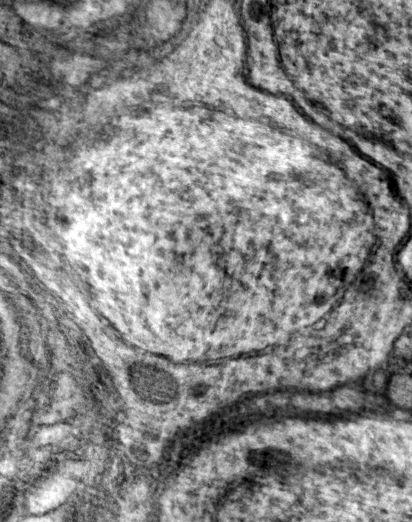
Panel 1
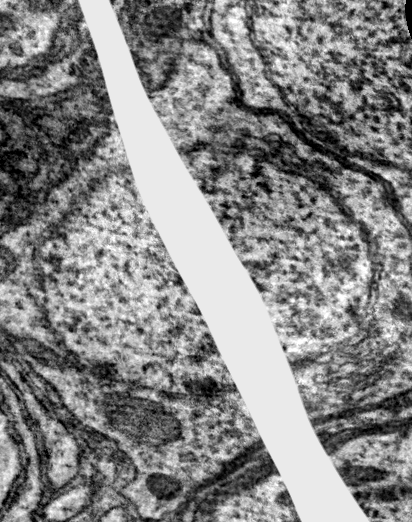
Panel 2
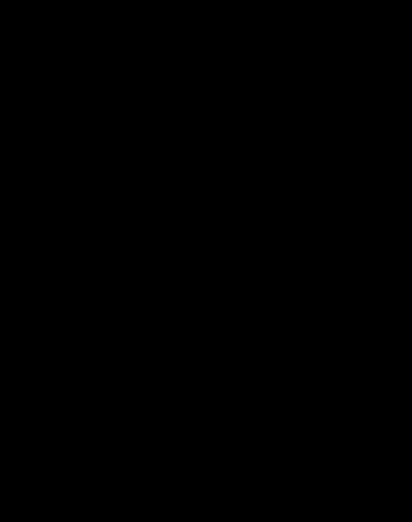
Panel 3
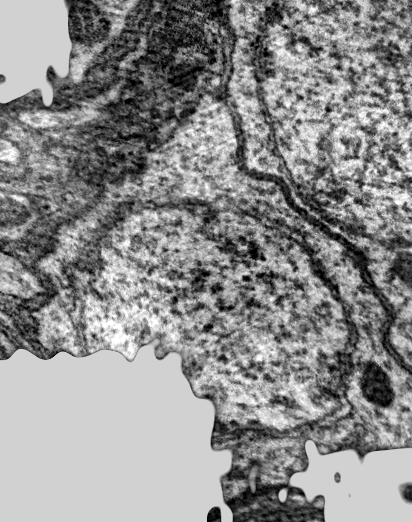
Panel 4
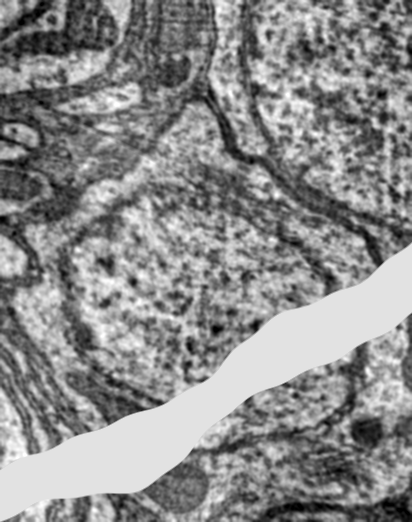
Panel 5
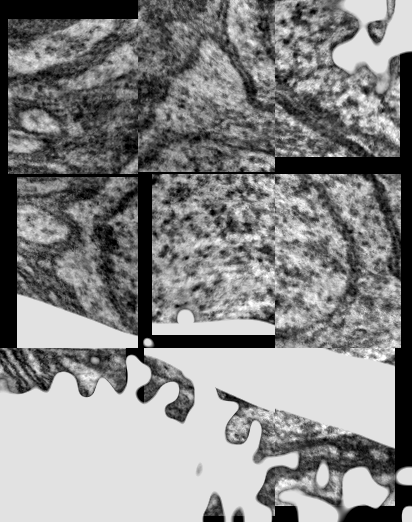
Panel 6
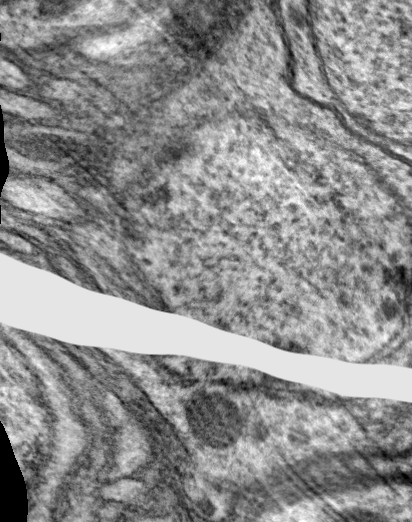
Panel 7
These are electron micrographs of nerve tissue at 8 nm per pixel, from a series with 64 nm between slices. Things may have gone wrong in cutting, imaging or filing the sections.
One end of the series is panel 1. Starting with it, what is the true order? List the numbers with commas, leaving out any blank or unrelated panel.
1, 7, 4, 2, 6, 5

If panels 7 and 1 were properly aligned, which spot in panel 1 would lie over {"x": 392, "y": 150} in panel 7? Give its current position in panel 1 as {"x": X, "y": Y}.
{"x": 359, "y": 149}

